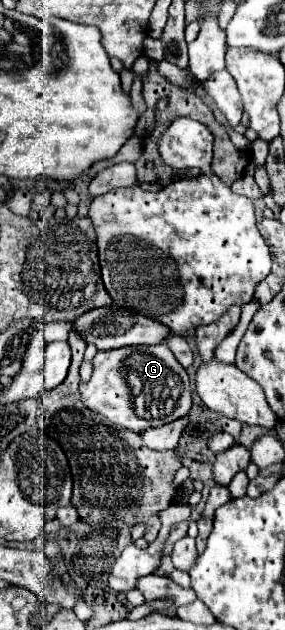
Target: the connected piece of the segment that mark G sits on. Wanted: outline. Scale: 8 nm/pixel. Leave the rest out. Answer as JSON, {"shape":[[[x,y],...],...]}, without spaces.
{"shape":[[[165,344],[101,350],[95,354],[93,364],[95,364],[95,370],[91,380],[79,386],[81,400],[89,410],[103,414],[115,426],[123,426],[133,432],[145,432],[151,426],[163,426],[177,418],[183,418],[191,410],[191,382],[189,382],[187,370],[175,360],[173,352]]]}

